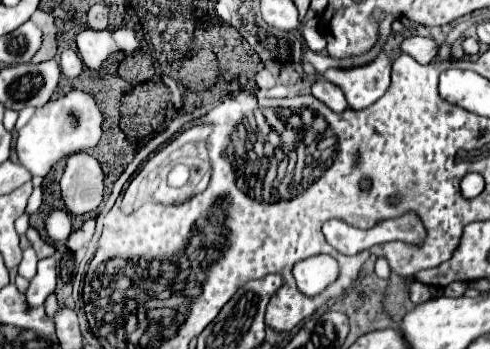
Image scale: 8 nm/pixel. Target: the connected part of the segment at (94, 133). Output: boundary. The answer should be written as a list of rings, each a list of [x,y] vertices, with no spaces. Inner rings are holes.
[[[70,91],[64,97],[50,99],[44,107],[36,109],[34,117],[18,131],[16,153],[20,163],[32,173],[44,177],[58,161],[96,147],[102,135],[104,115],[100,113],[94,97],[84,91]]]

